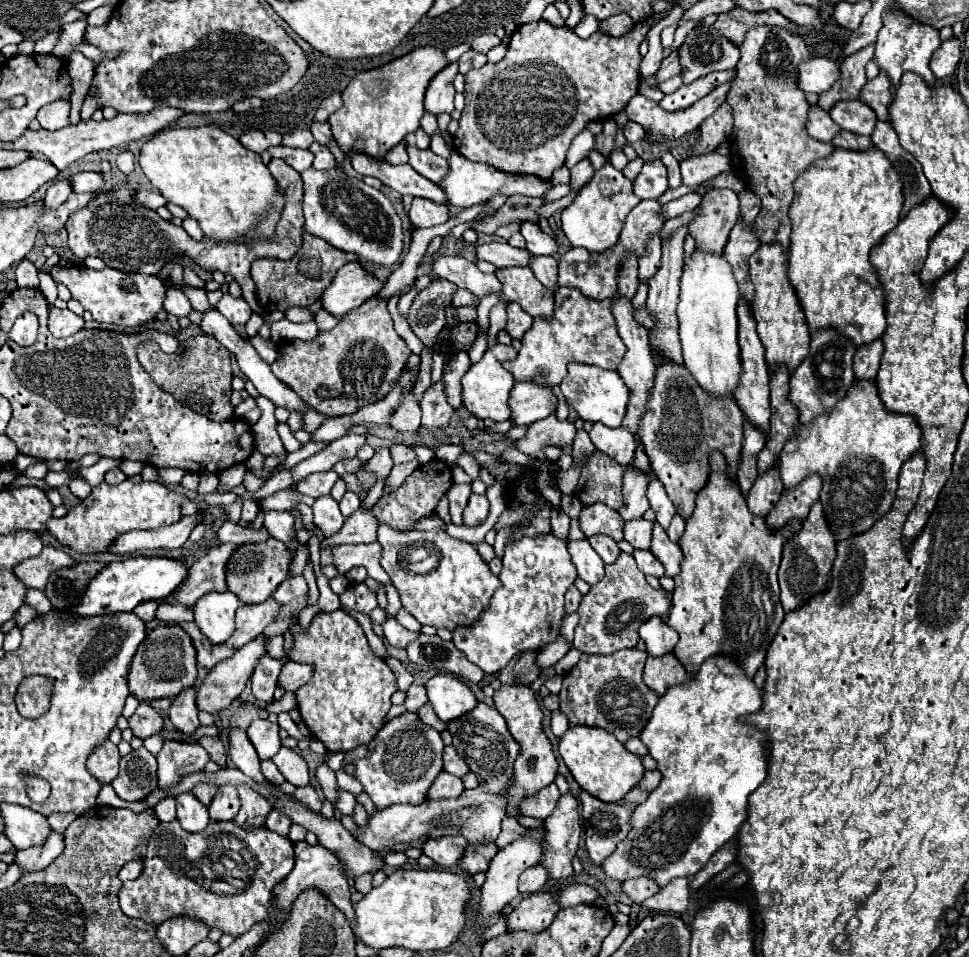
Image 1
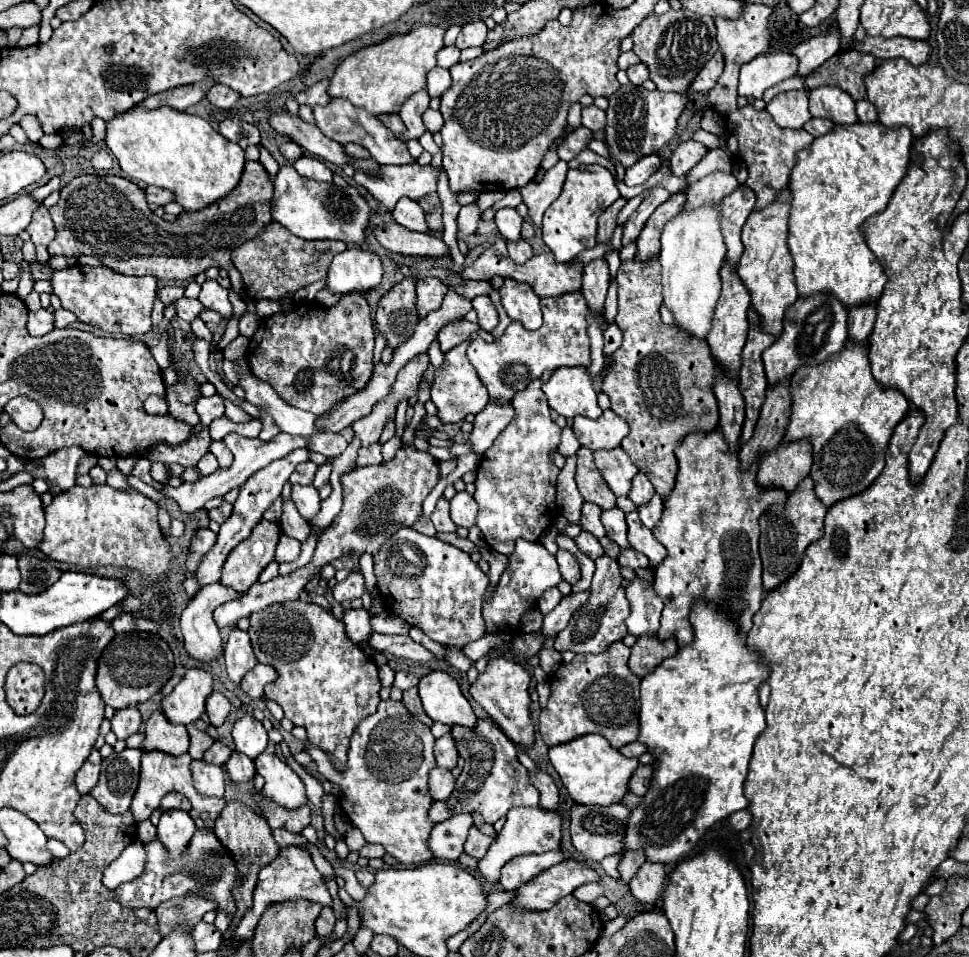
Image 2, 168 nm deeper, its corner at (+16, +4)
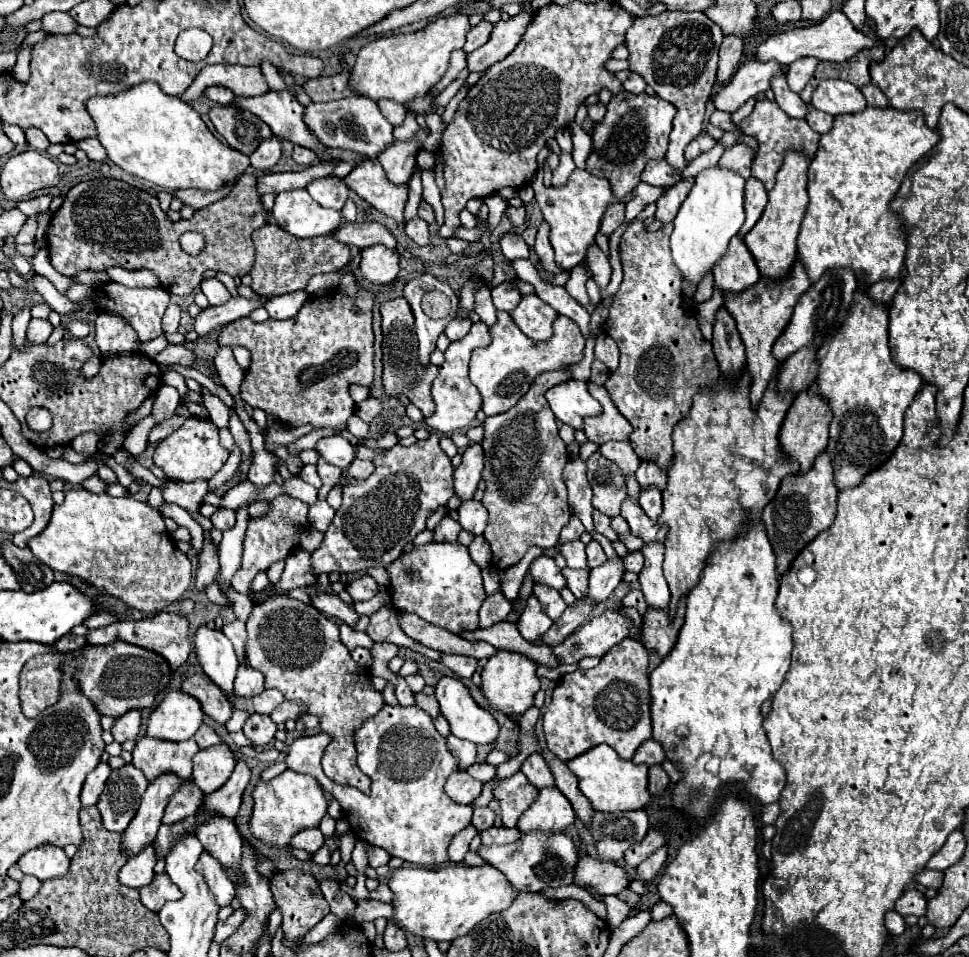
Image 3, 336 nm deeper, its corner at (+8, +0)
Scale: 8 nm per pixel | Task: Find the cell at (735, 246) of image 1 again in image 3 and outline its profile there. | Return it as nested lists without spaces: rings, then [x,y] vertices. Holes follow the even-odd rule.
[[[750,177],[750,179],[746,181],[746,187],[744,187],[746,221],[744,221],[744,225],[742,225],[740,233],[738,233],[740,237],[744,237],[744,235],[756,225],[756,221],[760,219],[766,203],[768,203],[768,193],[766,193],[766,189],[764,189],[764,183],[760,183],[758,179]]]

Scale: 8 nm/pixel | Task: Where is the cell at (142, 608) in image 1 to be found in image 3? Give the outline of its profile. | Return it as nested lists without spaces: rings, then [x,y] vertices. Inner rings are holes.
[[[162,611],[162,613],[156,613],[156,615],[140,619],[140,621],[132,621],[132,619],[130,621],[118,621],[114,625],[90,631],[86,635],[86,639],[88,639],[90,645],[106,645],[106,643],[114,643],[114,641],[126,641],[126,643],[132,643],[132,645],[140,645],[140,647],[152,649],[152,651],[164,655],[164,659],[168,659],[172,669],[176,669],[182,663],[186,663],[186,659],[190,655],[188,621],[180,613],[166,613],[166,611]]]

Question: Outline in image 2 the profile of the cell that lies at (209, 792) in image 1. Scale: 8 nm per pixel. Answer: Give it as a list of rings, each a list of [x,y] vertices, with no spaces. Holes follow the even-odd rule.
[[[168,793],[162,803],[160,803],[162,811],[172,811],[172,809],[180,809],[180,811],[190,811],[190,803],[186,797],[182,797],[180,793]]]

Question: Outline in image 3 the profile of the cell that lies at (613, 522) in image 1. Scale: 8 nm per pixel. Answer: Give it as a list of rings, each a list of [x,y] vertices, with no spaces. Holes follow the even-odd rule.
[[[594,509],[594,527],[596,527],[598,533],[602,533],[604,537],[608,537],[610,541],[616,541],[618,539],[618,535],[610,527],[610,517],[604,515],[604,513],[600,513],[598,509]]]

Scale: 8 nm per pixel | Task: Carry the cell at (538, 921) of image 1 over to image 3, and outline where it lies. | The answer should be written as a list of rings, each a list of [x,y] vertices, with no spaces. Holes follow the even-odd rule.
[[[582,855],[574,869],[574,885],[590,887],[598,895],[618,895],[630,881],[628,873],[616,863],[592,859],[588,855]]]

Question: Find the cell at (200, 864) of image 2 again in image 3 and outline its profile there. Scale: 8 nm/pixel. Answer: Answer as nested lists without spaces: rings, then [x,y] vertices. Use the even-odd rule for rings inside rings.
[[[168,873],[154,875],[152,883],[140,889],[140,901],[150,909],[150,911],[160,911],[162,905],[170,899],[180,899],[182,891],[170,881]]]

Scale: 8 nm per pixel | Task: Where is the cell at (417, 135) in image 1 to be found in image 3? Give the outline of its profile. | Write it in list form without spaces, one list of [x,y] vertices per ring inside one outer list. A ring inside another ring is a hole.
[[[380,101],[378,103],[382,115],[396,127],[396,125],[402,125],[404,119],[406,119],[406,107],[400,107],[398,103],[392,103],[392,101]]]

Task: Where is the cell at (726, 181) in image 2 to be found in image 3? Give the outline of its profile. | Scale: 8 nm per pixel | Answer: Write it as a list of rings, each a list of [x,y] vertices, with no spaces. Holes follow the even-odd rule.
[[[736,143],[734,147],[726,149],[724,155],[720,157],[718,161],[720,167],[724,169],[730,169],[738,175],[742,175],[744,179],[748,179],[752,173],[750,173],[750,165],[752,165],[752,151],[740,143]]]

